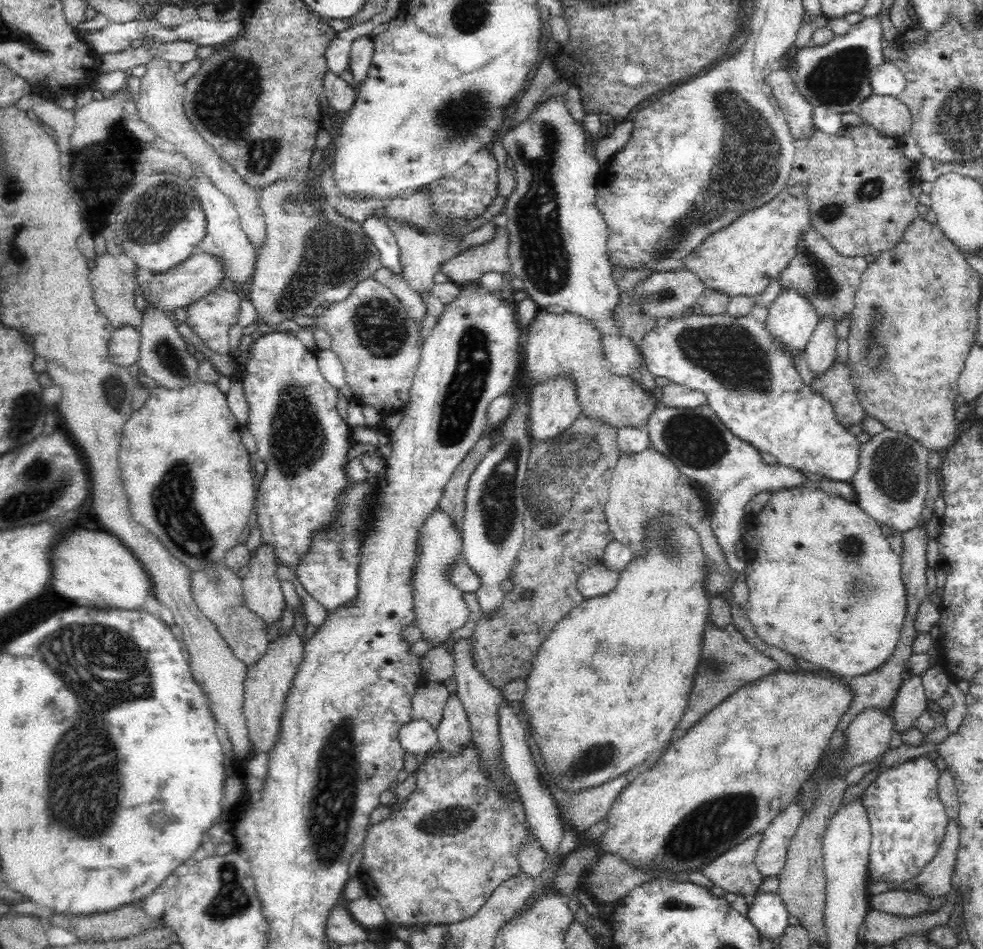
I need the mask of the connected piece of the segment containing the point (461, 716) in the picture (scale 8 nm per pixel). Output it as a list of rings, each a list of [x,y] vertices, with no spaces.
[[[449,694],[446,702],[441,723],[435,728],[436,746],[442,754],[458,754],[471,742],[471,728],[464,705],[457,695]]]

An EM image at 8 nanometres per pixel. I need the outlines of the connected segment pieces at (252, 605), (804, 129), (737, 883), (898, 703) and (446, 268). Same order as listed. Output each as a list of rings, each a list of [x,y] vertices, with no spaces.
[[[263,544],[250,558],[250,572],[241,579],[241,600],[251,614],[261,619],[265,627],[270,627],[282,618],[285,607],[280,589],[282,582],[276,576],[277,568],[282,564],[273,548]]]
[[[789,67],[770,72],[767,81],[772,87],[774,97],[783,112],[783,118],[787,120],[794,140],[812,136],[816,130],[813,123],[814,106],[806,103],[800,92],[796,91]]]
[[[763,832],[756,833],[723,852],[716,860],[700,868],[702,874],[727,893],[754,894],[764,878],[754,863],[762,836]]]
[[[921,676],[903,680],[889,710],[894,730],[902,735],[906,730],[912,729],[916,719],[920,718],[927,709],[930,708],[924,694]]]
[[[496,227],[496,235],[491,242],[472,246],[441,264],[442,274],[446,274],[450,281],[462,287],[477,284],[478,278],[486,272],[509,271],[508,230],[506,227]]]

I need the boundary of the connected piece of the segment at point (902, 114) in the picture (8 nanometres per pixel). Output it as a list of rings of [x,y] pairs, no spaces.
[[[872,95],[859,104],[859,116],[885,137],[902,139],[909,134],[909,108],[896,97]]]

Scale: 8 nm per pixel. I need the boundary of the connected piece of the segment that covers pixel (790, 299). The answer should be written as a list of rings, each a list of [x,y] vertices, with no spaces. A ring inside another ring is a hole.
[[[781,290],[770,305],[764,325],[773,342],[794,362],[794,356],[805,351],[819,322],[816,309],[809,300],[796,291]]]

